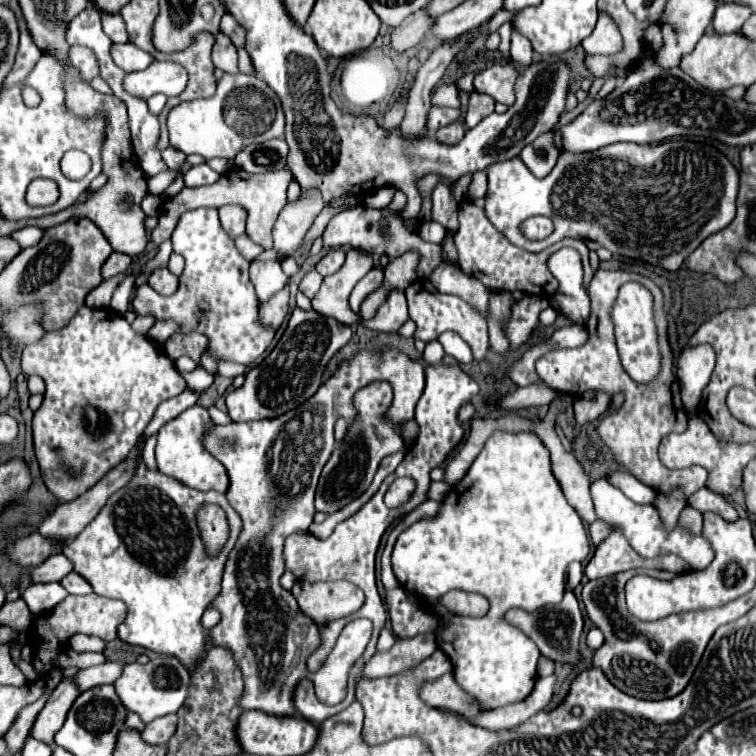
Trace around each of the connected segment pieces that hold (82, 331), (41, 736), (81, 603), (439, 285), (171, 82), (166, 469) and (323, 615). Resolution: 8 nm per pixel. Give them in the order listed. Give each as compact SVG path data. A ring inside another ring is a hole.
M86 305L76 311L64 329L44 333L42 339L28 343L22 351L20 367L24 375L40 375L46 383L44 403L32 421L34 447L42 479L60 503L78 499L96 485L104 473L126 459L158 405L186 389L186 381L176 371L172 359L160 347L152 345L146 335L136 333L120 313L112 309L90 309Z
M74 677L62 679L58 683L58 687L54 689L54 693L50 695L48 703L44 705L44 709L40 711L36 723L30 731L30 737L52 745L56 731L62 729L66 715L80 693L82 693L82 689L78 687L78 683L74 683Z
M94 593L84 595L84 597L68 595L50 613L44 613L44 617L36 619L36 623L30 625L30 629L38 629L38 637L30 637L30 645L34 647L34 669L42 677L46 677L56 667L54 655L60 649L64 649L68 639L76 633L97 636L104 641L116 639L116 627L124 621L124 617L126 617L126 605L122 601L106 599L106 597L100 597Z
M440 263L430 273L428 281L440 293L456 293L458 297L466 299L470 305L478 307L480 311L486 311L490 291L478 279L472 279L472 277L464 275L456 265L452 265L452 263Z
M154 61L144 71L128 73L124 79L124 89L136 97L142 97L142 99L148 99L156 93L174 97L184 91L186 81L188 81L188 73L180 63Z
M200 405L186 409L182 415L172 419L170 423L166 423L162 427L162 431L158 431L158 445L156 445L158 471L168 477L174 477L176 481L180 481L192 489L198 489L198 491L226 493L228 491L226 469L222 467L222 463L218 459L210 457L210 453L206 453L200 443L200 437L210 423L212 423L212 419L210 419L208 411Z
M348 581L336 583L296 583L292 587L300 609L318 623L326 623L338 617L346 617L360 609L364 595Z

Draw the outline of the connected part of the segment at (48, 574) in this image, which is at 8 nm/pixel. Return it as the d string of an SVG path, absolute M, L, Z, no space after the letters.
M54 553L34 569L32 577L34 583L50 583L50 581L62 581L72 571L74 563L70 563L70 559L64 553Z

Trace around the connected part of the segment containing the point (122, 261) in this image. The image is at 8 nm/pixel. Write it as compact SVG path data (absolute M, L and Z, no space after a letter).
M112 253L106 263L102 265L102 277L104 279L110 279L110 277L116 277L116 275L122 275L128 271L132 259L128 255L122 255L122 253Z

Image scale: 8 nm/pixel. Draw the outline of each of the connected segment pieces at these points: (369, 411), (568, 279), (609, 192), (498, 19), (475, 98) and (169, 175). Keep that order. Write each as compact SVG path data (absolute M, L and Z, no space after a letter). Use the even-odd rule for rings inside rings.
M374 381L366 387L362 387L354 399L352 405L356 409L356 417L350 421L346 435L342 443L336 445L332 451L332 457L322 469L320 483L316 489L316 509L324 513L334 513L360 497L372 483L372 477L380 465L380 461L394 453L404 449L404 439L400 435L400 423L386 417L390 403L392 403L392 387L386 381Z
M564 247L556 251L548 259L550 273L558 279L558 291L550 297L554 303L558 303L562 315L566 315L573 323L580 323L580 313L589 315L589 297L584 290L583 266L580 255L576 249Z
M670 139L664 143L614 143L598 151L572 153L564 151L558 157L556 167L544 179L538 179L522 163L520 157L510 161L494 163L486 169L488 193L486 193L486 215L498 231L502 231L510 243L538 253L546 247L566 239L592 239L600 247L606 247L614 255L624 255L630 259L640 259L652 265L660 265L668 271L676 271L684 259L710 235L722 231L730 225L736 215L736 195L738 195L738 171L728 161L724 153L706 143L696 143L688 139ZM546 215L554 221L554 233L546 239L532 241L522 233L522 223L528 217Z
M502 9L502 11L498 11L492 19L490 19L490 23L488 23L488 33L492 33L492 31L498 31L498 27L502 25L502 23L506 23L506 21L512 21L514 17L516 17L518 13L514 11L506 11L506 9Z
M472 93L470 95L470 103L468 103L468 113L466 113L466 127L472 129L476 127L484 117L488 117L490 113L494 113L494 105L496 101L490 95L482 95L482 93Z
M168 169L168 171L164 171L164 173L158 173L158 175L150 177L150 179L148 179L148 191L150 191L152 195L162 195L162 193L176 181L178 175L180 175L180 171Z

